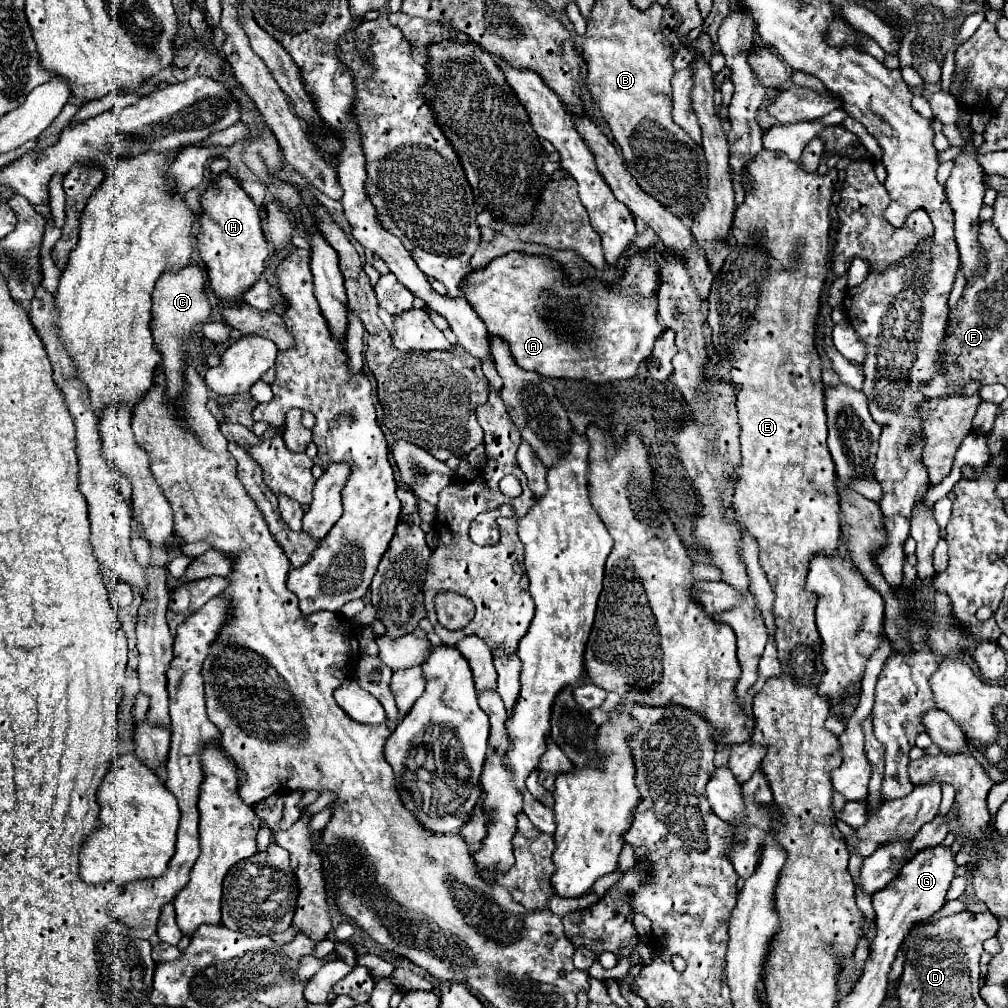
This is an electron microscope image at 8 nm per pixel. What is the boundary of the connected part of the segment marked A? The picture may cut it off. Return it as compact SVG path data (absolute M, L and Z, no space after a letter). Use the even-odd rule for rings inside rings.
M650 249L644 255L630 257L622 283L604 287L600 281L586 281L582 287L570 287L556 261L526 253L506 253L464 277L464 297L484 319L488 331L510 343L512 359L524 371L536 371L542 377L612 383L634 377L638 365L650 357L654 341L662 333L656 321L660 261L658 253ZM544 303L582 307L588 323L578 325L584 325L590 343L578 347L572 341L560 339L554 329L548 329L540 321Z

